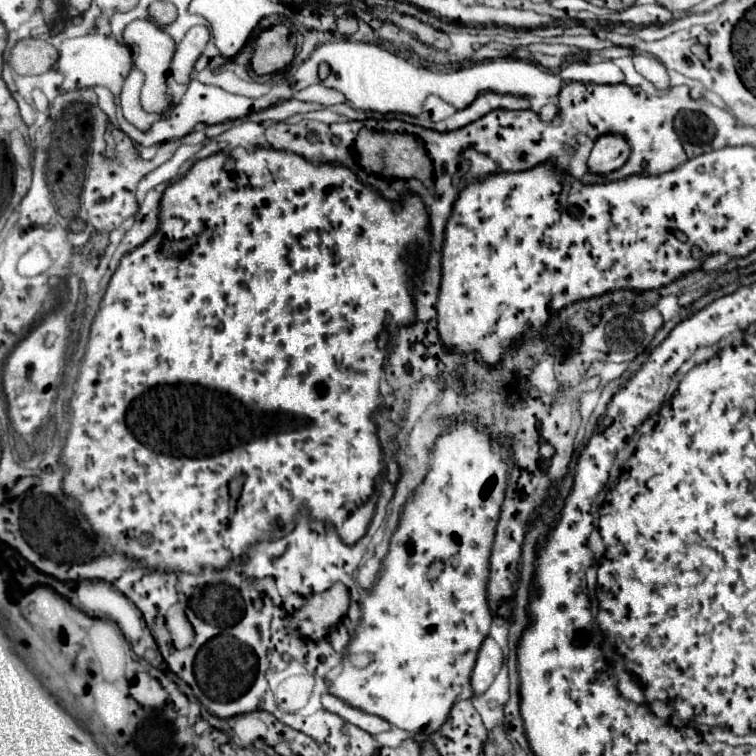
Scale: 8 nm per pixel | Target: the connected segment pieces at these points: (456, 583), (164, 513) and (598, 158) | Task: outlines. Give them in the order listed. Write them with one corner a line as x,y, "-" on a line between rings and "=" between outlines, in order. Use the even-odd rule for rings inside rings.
452,419
440,441
442,453
432,453
426,477
400,511
398,529
390,539
378,577
360,601
360,625
344,651
348,655
370,653
374,663
364,667
342,665
342,671
328,683
330,695
364,713
378,715
412,735
424,731
424,727
426,733
436,733
442,727
452,703
470,683
478,649
490,631
492,613
486,601
488,557
512,469
512,439
484,433
476,419
-
438,559
444,561
444,571
434,581
428,579
426,585
426,571
=
234,149
230,155
228,153
216,153
212,157
206,157
202,161
196,161
192,165
192,169
176,183
170,183
168,189
164,191
162,197
162,209
160,209
160,229
140,247
136,247
132,253
124,255
116,273
110,279
110,285
106,289
106,295
102,299
102,307
96,313
96,319
92,323
90,329
90,339
88,339
88,349
86,355
82,359
80,365
80,375
76,381
76,389
74,395
70,399
70,431
68,431
68,439
62,451
62,463
70,469
64,477
64,493
72,495
80,501
80,509
82,513
88,517
92,529
96,533
100,533
110,545
114,545
118,551
124,551
126,555
138,559
146,569
156,569
156,567
166,567
166,569
178,569
178,571
192,571
198,573
204,567
214,567
214,569
222,569
228,567
234,559
238,559
244,549
248,545
254,545
260,539
280,539
286,533
290,533
294,529
294,521
296,521
296,511
302,507
310,509
310,515
318,521
328,521
336,527
338,535
344,539
344,543
354,545
368,529
368,523
372,519
374,513
374,505
378,499
376,493
376,477
380,477
382,467
380,467
380,445
378,445
378,437
376,437
376,429
372,423
372,413
384,405
384,399
380,395
378,389
378,381
382,377
382,365
386,359
386,353
390,349
390,331
388,329
396,329
400,325
408,325
414,323
414,303
412,297
408,293
408,269
410,263
406,261
406,253
408,249
422,249
426,251
428,247
428,215
424,209
424,203
420,197
416,195
406,195
402,197
398,203
402,205
394,205
392,201
382,199
380,195
372,193
368,187
364,187
362,183
358,183
356,175
346,169
346,167
338,167
338,165
314,165
306,159
302,159
300,155
294,153
286,153
286,151
274,151
274,149
256,149
254,153
246,153
244,149
-
226,161
234,161
234,173
230,175
226,171
-
164,241
190,241
190,249
184,257
166,257
162,255
162,245
-
234,477
242,479
242,485
238,491
230,491
230,481
=
608,133
598,137
588,159
588,169
594,173
610,173
620,169
630,155
630,145
624,137

